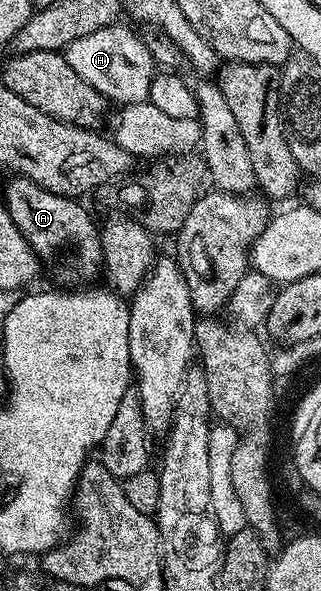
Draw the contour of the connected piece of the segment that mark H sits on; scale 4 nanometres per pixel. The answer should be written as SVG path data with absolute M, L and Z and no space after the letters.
M123 25L97 28L97 32L81 36L81 40L73 40L73 44L66 48L65 57L69 68L73 68L85 84L93 84L93 88L97 88L97 92L104 94L112 103L146 102L151 82L157 73L157 63L146 41Z

